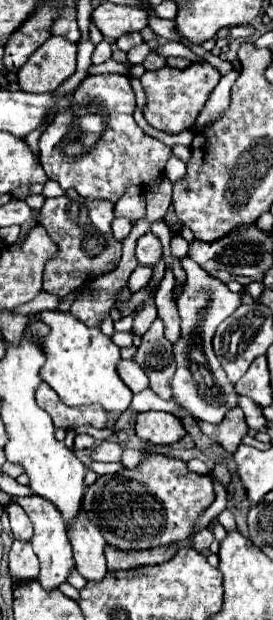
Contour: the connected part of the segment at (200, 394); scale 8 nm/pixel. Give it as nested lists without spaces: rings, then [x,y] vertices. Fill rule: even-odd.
[[[185,257],[181,261],[187,281],[185,281],[185,291],[177,299],[177,309],[181,315],[181,341],[173,345],[175,361],[177,361],[177,371],[173,377],[173,401],[185,409],[193,419],[207,421],[217,425],[219,421],[225,419],[225,415],[239,407],[239,395],[235,391],[235,385],[227,379],[219,359],[213,353],[211,347],[211,337],[215,329],[219,327],[221,321],[227,319],[239,305],[241,305],[241,293],[231,293],[227,285],[221,281],[215,281],[191,261],[191,257]]]

